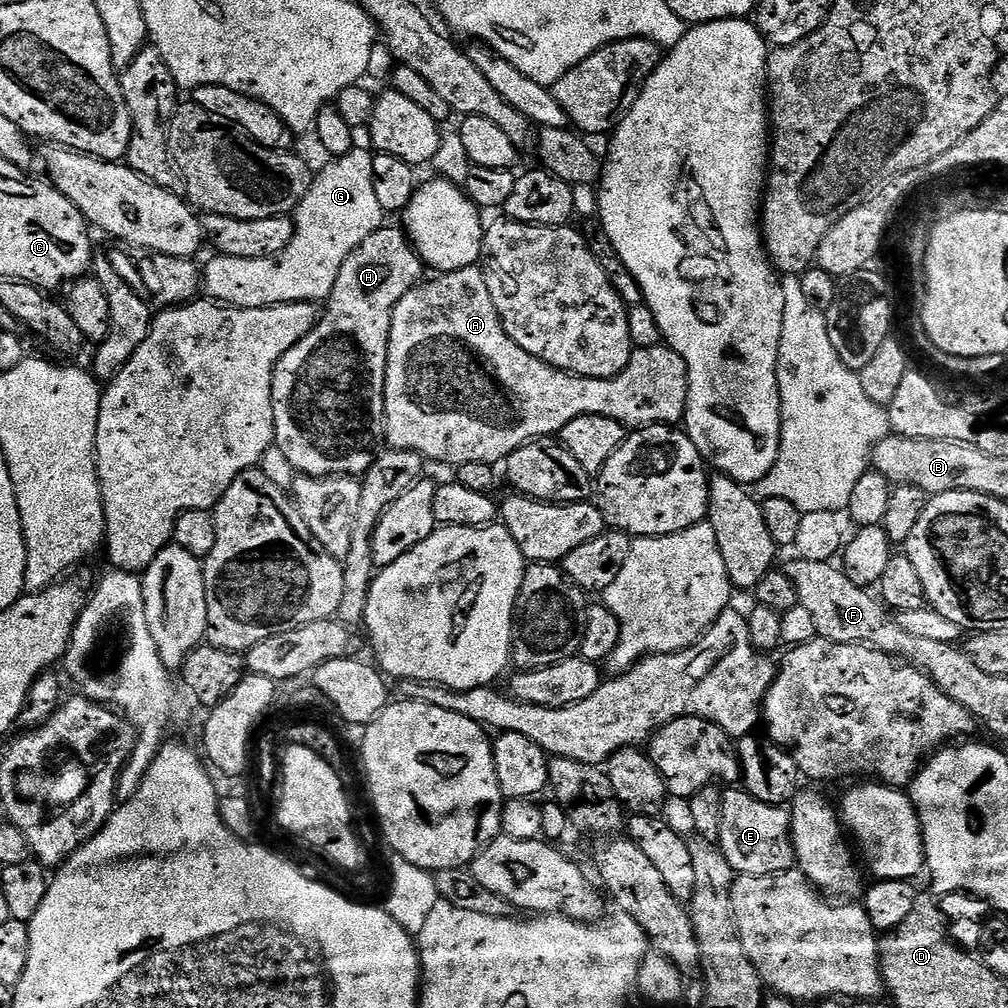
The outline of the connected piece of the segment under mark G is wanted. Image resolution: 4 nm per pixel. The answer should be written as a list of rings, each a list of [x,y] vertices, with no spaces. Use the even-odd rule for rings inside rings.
[[[363,146],[353,148],[350,154],[337,156],[321,172],[315,173],[306,198],[296,207],[294,219],[296,234],[290,246],[277,256],[270,258],[234,258],[233,256],[213,255],[213,260],[202,268],[202,284],[211,299],[230,304],[234,308],[268,308],[272,304],[306,304],[327,301],[334,290],[335,280],[339,277],[343,263],[356,248],[362,246],[370,235],[385,223],[386,213],[378,206],[374,194],[373,153]]]

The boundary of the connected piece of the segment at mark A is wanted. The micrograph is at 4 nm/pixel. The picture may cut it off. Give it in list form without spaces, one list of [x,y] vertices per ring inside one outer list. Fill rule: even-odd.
[[[480,266],[445,272],[435,277],[437,280],[425,279],[397,304],[393,310],[392,330],[389,332],[388,369],[386,370],[386,418],[388,419],[387,443],[395,450],[410,450],[423,456],[425,461],[437,460],[440,464],[459,466],[466,462],[486,462],[499,465],[507,461],[514,450],[533,440],[555,437],[565,426],[566,422],[574,422],[574,418],[582,418],[586,414],[598,414],[602,418],[614,418],[629,430],[648,428],[652,424],[667,424],[676,426],[683,421],[686,402],[688,401],[688,367],[686,362],[667,346],[658,348],[638,348],[633,351],[626,370],[610,378],[586,378],[576,376],[573,372],[563,372],[538,358],[534,354],[526,354],[514,338],[504,329],[498,310],[494,306],[494,298],[488,285],[485,269]]]

